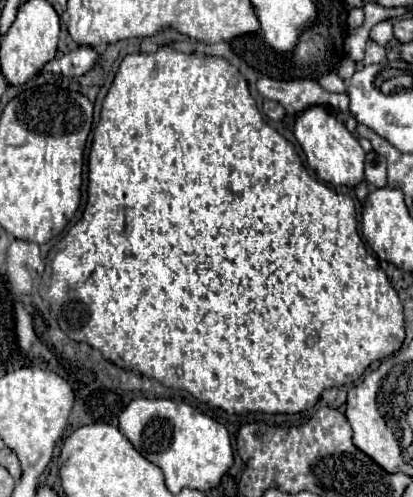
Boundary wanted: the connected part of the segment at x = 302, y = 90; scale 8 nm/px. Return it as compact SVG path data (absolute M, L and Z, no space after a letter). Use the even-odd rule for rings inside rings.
M258 79L258 93L264 99L278 101L286 107L288 113L302 113L312 105L330 107L338 111L348 111L348 95L346 93L330 93L312 79L300 81L278 81L278 79Z

